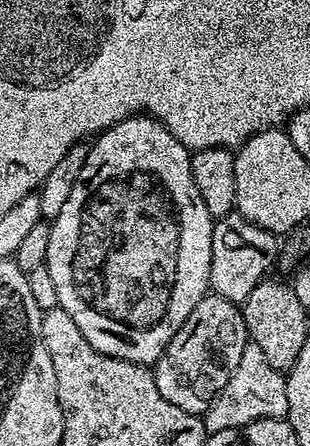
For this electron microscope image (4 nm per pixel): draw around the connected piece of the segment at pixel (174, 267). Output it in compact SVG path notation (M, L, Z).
M133 116L103 130L101 134L95 135L94 141L88 146L86 164L82 164L82 172L78 172L78 180L74 180L74 188L70 188L70 196L66 196L62 212L58 212L58 216L50 222L50 248L46 265L58 292L59 309L70 312L70 317L74 319L74 324L78 324L82 336L86 336L86 340L90 340L90 344L98 352L114 356L118 360L155 367L166 352L170 340L174 340L178 328L186 324L190 312L194 312L197 304L209 293L213 225L212 214L206 204L202 204L202 196L198 196L198 188L194 184L192 154L162 122L151 116Z

